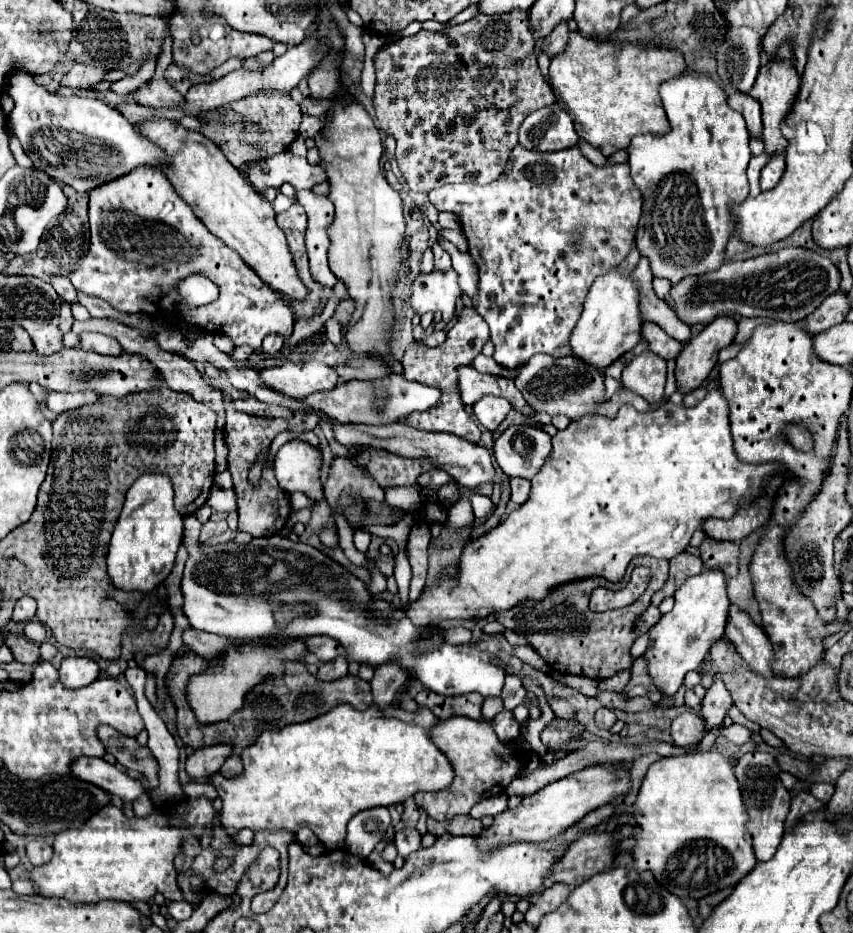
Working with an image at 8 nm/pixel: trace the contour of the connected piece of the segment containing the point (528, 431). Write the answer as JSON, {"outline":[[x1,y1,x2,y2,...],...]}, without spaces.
{"outline":[[509,426,493,442,497,464,507,476,531,480,551,452,551,436,533,426]]}

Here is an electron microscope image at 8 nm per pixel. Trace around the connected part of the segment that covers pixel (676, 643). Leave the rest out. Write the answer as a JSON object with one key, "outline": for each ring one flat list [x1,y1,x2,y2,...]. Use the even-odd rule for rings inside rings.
{"outline":[[721,568,703,570,699,576,689,578,675,592,675,608,669,614,663,614,661,620,649,630,651,644,645,652,649,660,649,674,663,694,675,694,683,686,685,674,697,670,709,654,711,644,723,638,729,606,727,580]]}

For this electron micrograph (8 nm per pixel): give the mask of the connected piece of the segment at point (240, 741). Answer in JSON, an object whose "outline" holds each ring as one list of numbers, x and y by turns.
{"outline":[[187,652,185,656,173,656,171,668,167,672,167,682,169,682,169,694,175,702,177,708,177,730,179,730,179,738,183,740,185,746,191,748,199,748,199,746,211,746,211,744,231,744,233,752,231,756,225,760,225,764,221,766,221,774,225,778,237,778,243,772,243,760,241,760,241,752,251,746,257,736,265,730,279,730,285,728,289,724,295,722,307,722,315,716,321,716,325,712,329,712,331,708,347,702,355,708,367,708,367,704,373,702,371,698,371,686,367,680,361,680,359,676,351,676,347,674,345,678,339,678,335,682,321,682,315,676,311,676,305,668,303,662,287,662,285,664,285,672,281,676,271,676,265,678,261,684,257,684,247,696,245,696,245,704,241,710,233,712,231,720,221,720,221,722,213,722,213,724,201,724,195,714,191,712,191,706,187,702,187,682,191,680,191,676,197,676,201,672,207,672,207,668,211,668,213,662,205,660,203,656,199,656,197,652]]}

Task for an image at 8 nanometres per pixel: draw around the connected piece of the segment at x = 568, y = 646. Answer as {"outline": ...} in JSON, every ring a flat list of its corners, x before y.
{"outline":[[637,558,633,560,633,564,635,562,651,570,651,582,647,590,641,594,641,598,637,598,633,604,625,608,615,608,607,612,591,612,589,594,597,586,615,586,615,584,607,582,601,576,589,576,589,578,565,582,565,584,551,588,551,592,543,600,523,600,509,610,499,610,495,612,495,620,501,622,505,628,515,630,519,636,523,636,527,644,533,646,543,656,543,660,557,672,603,680,619,672,631,670,633,666,631,646,637,638,635,622,649,608,651,596,659,588,663,588,667,580,667,572,669,572,667,560]]}

